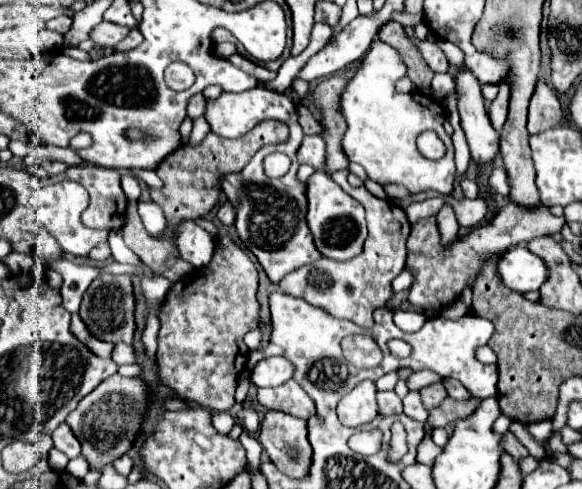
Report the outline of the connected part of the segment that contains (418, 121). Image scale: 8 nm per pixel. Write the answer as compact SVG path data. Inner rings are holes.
M376 43L372 51L366 53L360 69L350 79L344 99L342 99L342 111L348 123L348 131L342 139L344 153L350 161L360 163L368 177L372 181L378 181L380 185L386 183L398 183L404 185L410 193L422 193L422 191L438 191L438 193L450 193L454 183L454 147L452 139L444 131L446 111L434 111L420 103L420 93L396 93L394 81L404 77L408 71L402 55L386 45ZM432 129L442 137L446 145L446 155L438 161L430 161L420 155L416 149L416 139L422 131Z

